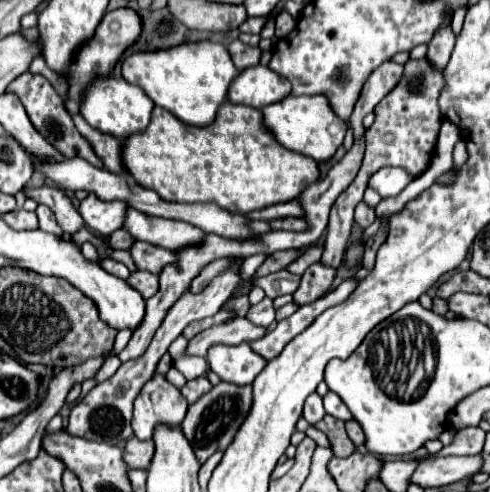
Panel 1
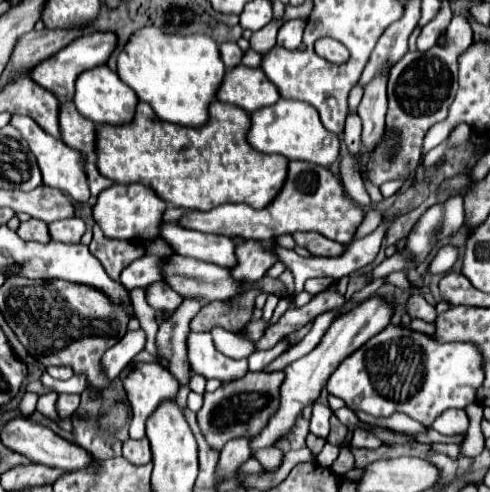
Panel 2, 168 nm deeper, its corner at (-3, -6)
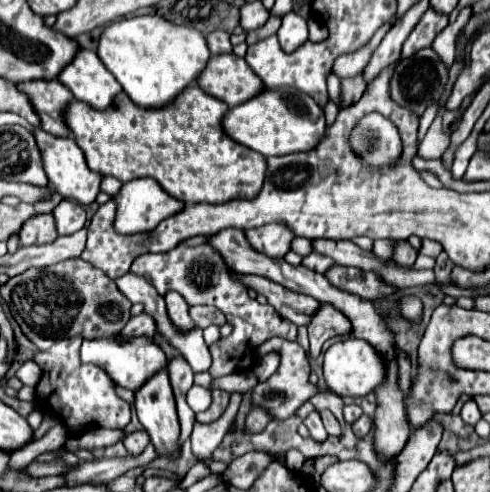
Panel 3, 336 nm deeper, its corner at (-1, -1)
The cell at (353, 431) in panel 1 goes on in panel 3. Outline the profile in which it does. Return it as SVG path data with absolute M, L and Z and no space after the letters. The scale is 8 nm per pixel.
M361 415L355 423L353 423L353 433L357 437L365 437L371 431L371 419L367 415Z

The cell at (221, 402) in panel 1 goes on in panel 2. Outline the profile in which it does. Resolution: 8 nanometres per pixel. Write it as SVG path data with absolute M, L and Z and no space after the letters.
M247 372L243 378L219 386L215 392L207 392L203 408L197 412L197 420L207 442L215 450L221 450L231 438L257 436L279 408L279 388L283 380L283 372Z

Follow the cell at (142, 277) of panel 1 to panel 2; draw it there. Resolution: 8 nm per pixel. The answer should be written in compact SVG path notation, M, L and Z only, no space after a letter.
M159 282L159 286L151 286L151 292L147 292L147 302L157 310L157 312L175 312L181 302L183 296L179 292L175 292L169 284Z

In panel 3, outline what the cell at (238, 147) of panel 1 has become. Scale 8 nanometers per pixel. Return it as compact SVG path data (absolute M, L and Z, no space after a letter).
M191 85L163 109L143 109L127 93L119 93L111 109L105 111L71 101L65 121L95 173L111 175L121 183L135 177L153 177L171 197L183 203L253 199L265 181L267 161L225 133L221 121L227 111L229 107L223 101Z

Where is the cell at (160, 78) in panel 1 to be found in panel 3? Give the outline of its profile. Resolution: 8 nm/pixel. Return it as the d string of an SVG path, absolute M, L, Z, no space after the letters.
M141 15L111 23L101 35L97 55L121 83L123 91L145 109L171 105L183 89L197 81L211 59L201 31L173 25L159 15Z

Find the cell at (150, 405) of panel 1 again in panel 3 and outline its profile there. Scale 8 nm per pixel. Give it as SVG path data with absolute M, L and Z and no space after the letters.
M109 337L109 339L85 339L81 345L81 363L93 363L101 367L117 385L137 391L149 377L157 375L165 365L167 357L161 351L159 343L147 337L137 337L137 339L121 339L121 337Z

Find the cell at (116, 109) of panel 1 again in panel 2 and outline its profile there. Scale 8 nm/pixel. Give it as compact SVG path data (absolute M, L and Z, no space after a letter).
M101 64L101 66L95 66L95 68L79 74L79 78L75 82L73 102L75 102L77 110L91 122L119 126L119 124L127 124L127 120L133 120L135 106L139 100L135 98L135 94L131 94L131 90L127 90L127 86L123 86L123 82L119 82L119 76L115 72L111 72L105 64Z

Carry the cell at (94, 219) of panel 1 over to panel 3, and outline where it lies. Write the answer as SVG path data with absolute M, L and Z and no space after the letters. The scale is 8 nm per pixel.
M141 177L137 181L127 181L121 185L119 193L111 197L113 201L117 201L117 213L115 213L115 229L121 235L133 235L133 233L145 233L153 227L157 227L163 219L167 219L173 213L179 213L183 209L183 203L177 201L175 197L169 197L161 185L157 185L157 181Z

